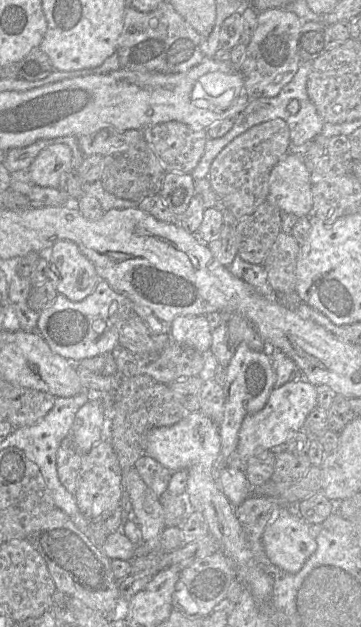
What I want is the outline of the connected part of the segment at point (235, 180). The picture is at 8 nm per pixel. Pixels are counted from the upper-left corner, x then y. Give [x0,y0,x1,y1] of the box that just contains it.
[207,118,297,220]

